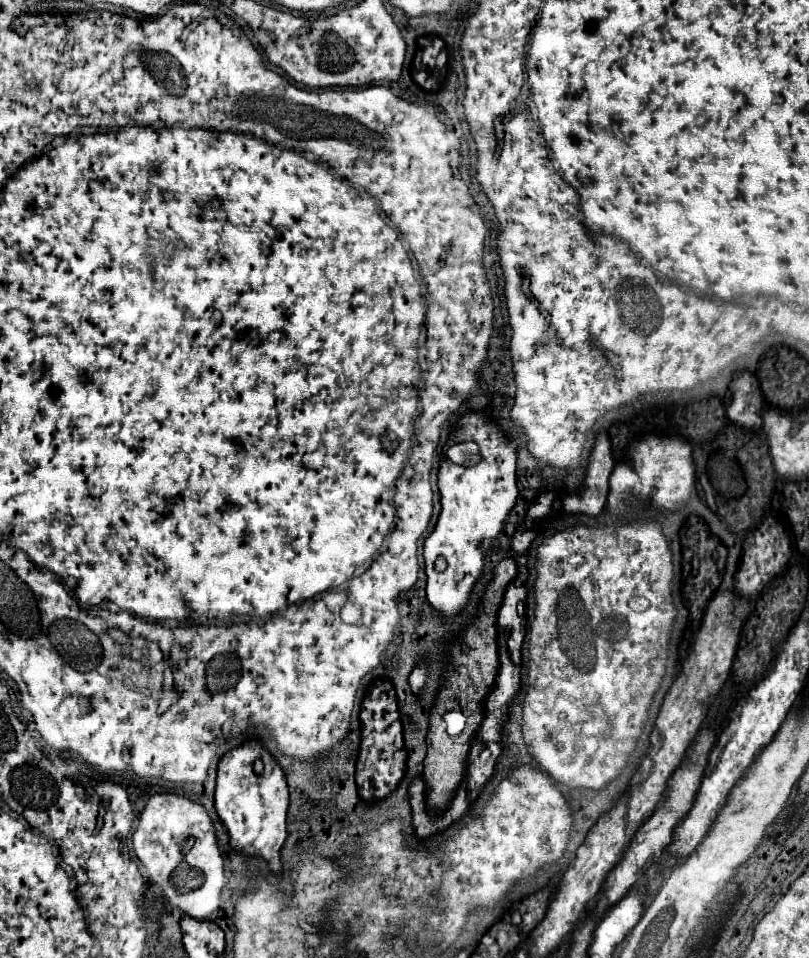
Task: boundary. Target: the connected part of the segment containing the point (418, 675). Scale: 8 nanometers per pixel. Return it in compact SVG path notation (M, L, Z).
M417 666L417 668L411 672L411 676L409 676L411 690L413 690L415 694L419 694L419 692L423 690L425 682L427 682L427 670L425 670L425 666Z

